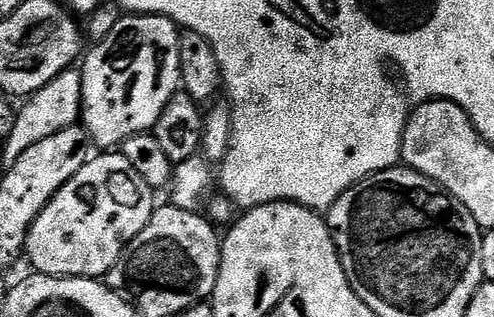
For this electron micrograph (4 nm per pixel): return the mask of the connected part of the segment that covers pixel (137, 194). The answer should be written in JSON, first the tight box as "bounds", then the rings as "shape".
{"bounds":[24,151,155,279],"shape":[[[105,151],[94,156],[45,204],[45,209],[35,219],[25,240],[24,256],[29,257],[32,268],[52,277],[91,277],[101,279],[121,257],[125,247],[147,227],[155,208],[155,191],[143,183],[135,167],[127,163],[120,151]]]}

